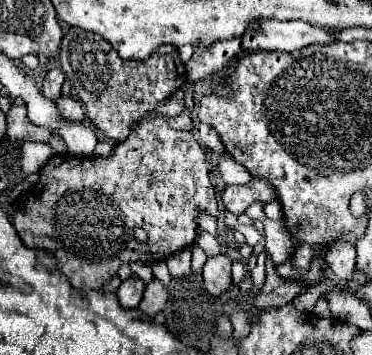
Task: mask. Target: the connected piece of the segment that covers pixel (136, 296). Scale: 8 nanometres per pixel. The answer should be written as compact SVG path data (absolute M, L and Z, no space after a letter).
M131 275L117 289L117 299L123 305L123 309L135 309L143 297L143 291L145 291L145 283L137 275Z

